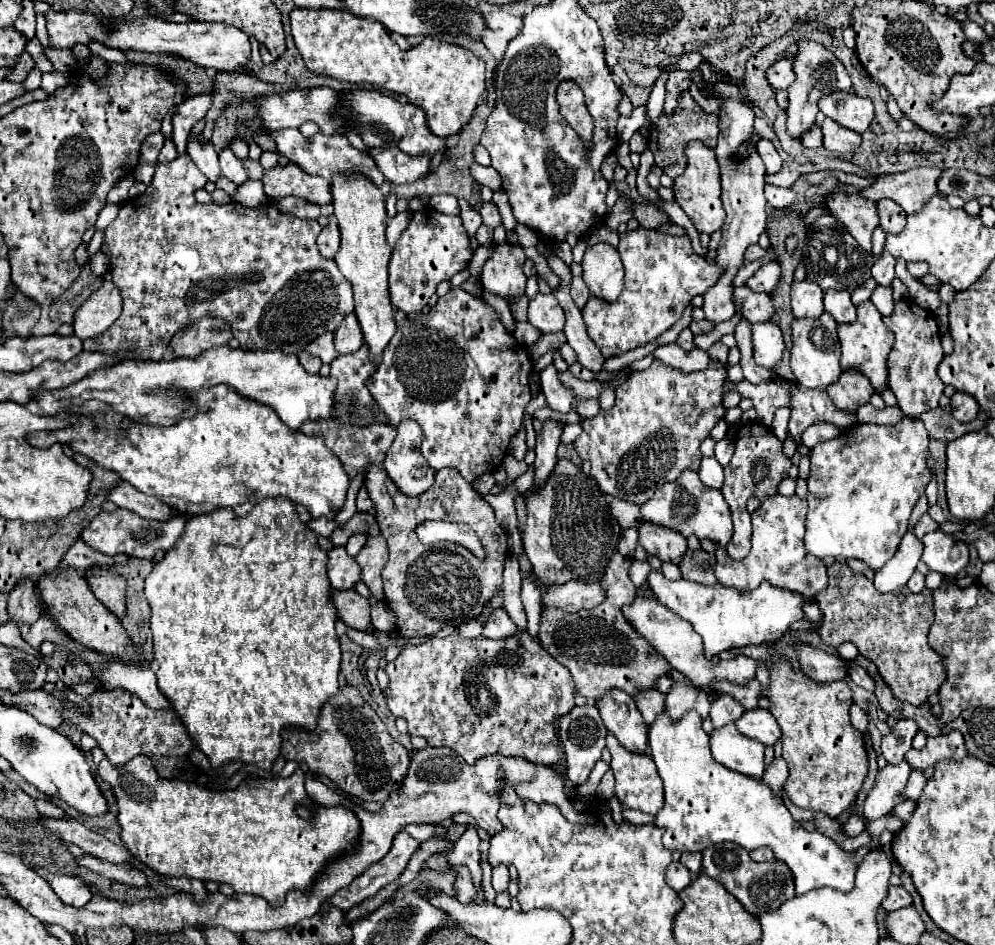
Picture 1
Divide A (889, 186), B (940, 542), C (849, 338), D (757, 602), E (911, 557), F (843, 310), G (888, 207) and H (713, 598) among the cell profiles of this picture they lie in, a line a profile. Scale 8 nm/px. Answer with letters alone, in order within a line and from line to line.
A
B
C
D H
E
F
G

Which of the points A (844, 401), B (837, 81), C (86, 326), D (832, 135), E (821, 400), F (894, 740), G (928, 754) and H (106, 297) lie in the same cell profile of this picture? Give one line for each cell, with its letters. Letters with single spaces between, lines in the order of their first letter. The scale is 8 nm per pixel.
A
B
C H
D
E
F
G

